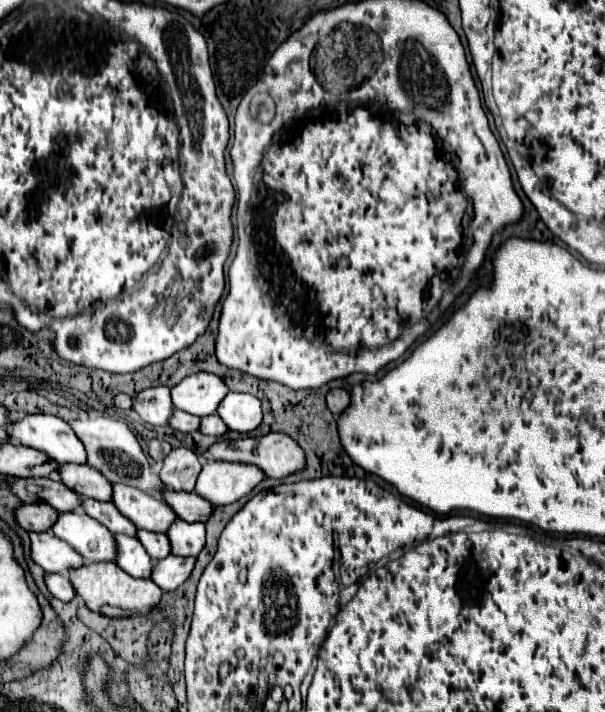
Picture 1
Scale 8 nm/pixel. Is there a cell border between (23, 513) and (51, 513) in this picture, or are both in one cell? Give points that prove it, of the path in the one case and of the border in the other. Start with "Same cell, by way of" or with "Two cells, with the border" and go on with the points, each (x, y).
Same cell, by way of (37, 512)

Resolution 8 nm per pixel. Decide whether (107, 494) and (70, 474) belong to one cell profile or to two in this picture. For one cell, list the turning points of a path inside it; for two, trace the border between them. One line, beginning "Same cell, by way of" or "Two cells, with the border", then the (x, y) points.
Same cell, by way of (91, 478)

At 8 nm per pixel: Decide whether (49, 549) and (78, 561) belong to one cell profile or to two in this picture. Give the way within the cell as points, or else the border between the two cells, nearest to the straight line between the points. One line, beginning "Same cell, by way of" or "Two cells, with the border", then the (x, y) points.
Same cell, by way of (63, 556)

